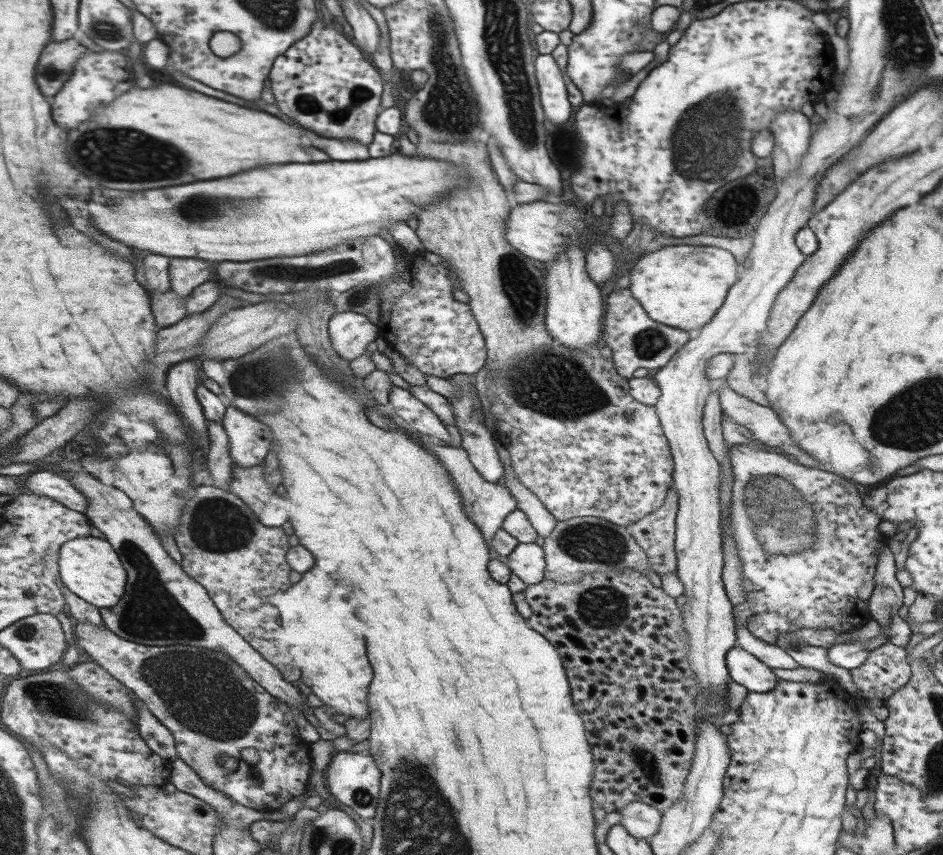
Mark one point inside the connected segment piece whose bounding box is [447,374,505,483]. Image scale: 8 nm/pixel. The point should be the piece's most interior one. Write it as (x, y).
(476, 439)

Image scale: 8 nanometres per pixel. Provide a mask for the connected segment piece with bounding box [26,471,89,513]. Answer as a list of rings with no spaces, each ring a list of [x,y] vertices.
[[[41,471],[34,473],[27,481],[27,487],[40,496],[46,496],[86,513],[89,510],[89,498],[84,492],[76,488],[76,484],[70,482],[70,478],[60,476],[56,472]]]

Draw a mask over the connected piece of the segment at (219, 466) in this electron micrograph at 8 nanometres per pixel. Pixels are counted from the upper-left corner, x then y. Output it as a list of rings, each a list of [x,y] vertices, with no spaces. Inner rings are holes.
[[[209,421],[209,433],[211,434],[209,470],[212,472],[214,483],[232,491],[231,484],[236,464],[231,451],[231,436],[225,424],[218,421]]]

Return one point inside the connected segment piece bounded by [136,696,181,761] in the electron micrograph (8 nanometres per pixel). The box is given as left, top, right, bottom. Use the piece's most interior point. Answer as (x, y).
(158, 736)

